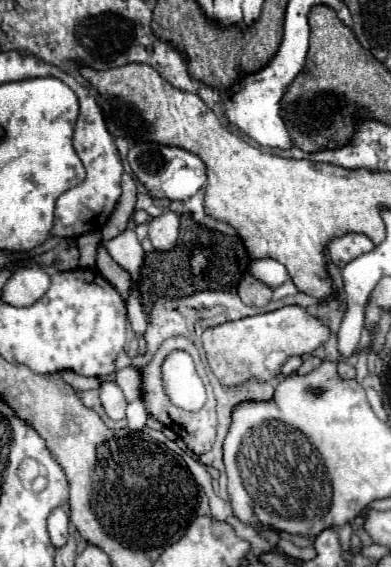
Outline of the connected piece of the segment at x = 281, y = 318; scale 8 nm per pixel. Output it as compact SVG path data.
M283 306L275 312L257 314L233 322L223 322L219 326L211 326L203 332L203 348L207 354L207 362L221 386L235 388L243 382L255 378L259 382L271 380L279 372L279 364L271 364L269 354L279 352L289 356L311 354L315 348L325 344L329 338L329 328L301 306Z

